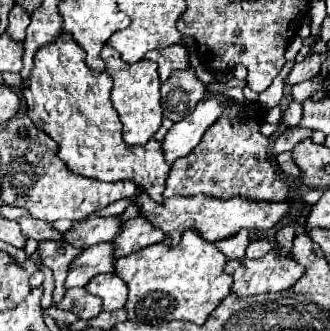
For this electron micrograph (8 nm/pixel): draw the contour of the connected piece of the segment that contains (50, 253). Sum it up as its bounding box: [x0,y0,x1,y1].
[40,240,82,306]

